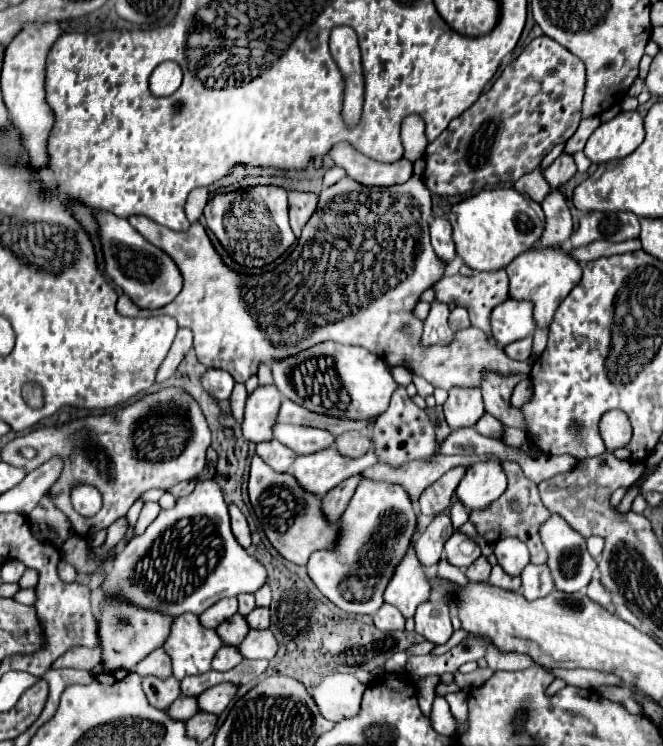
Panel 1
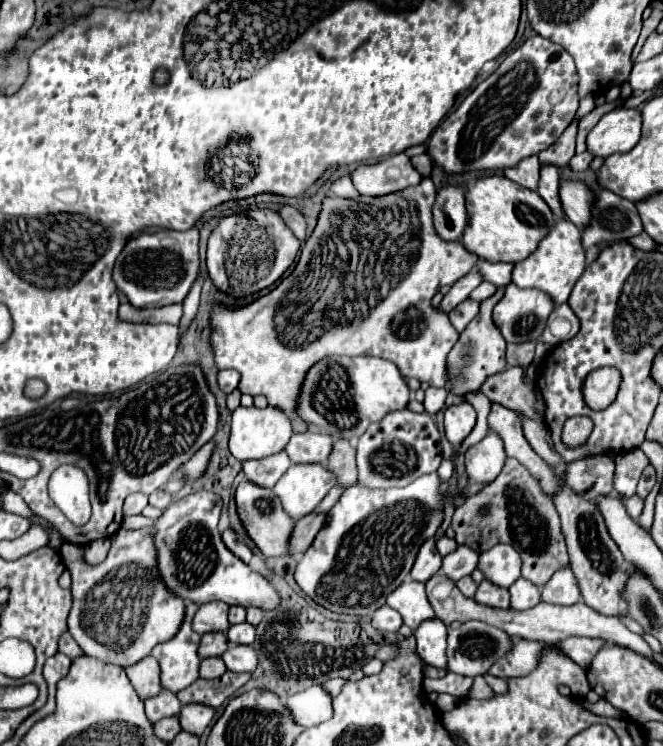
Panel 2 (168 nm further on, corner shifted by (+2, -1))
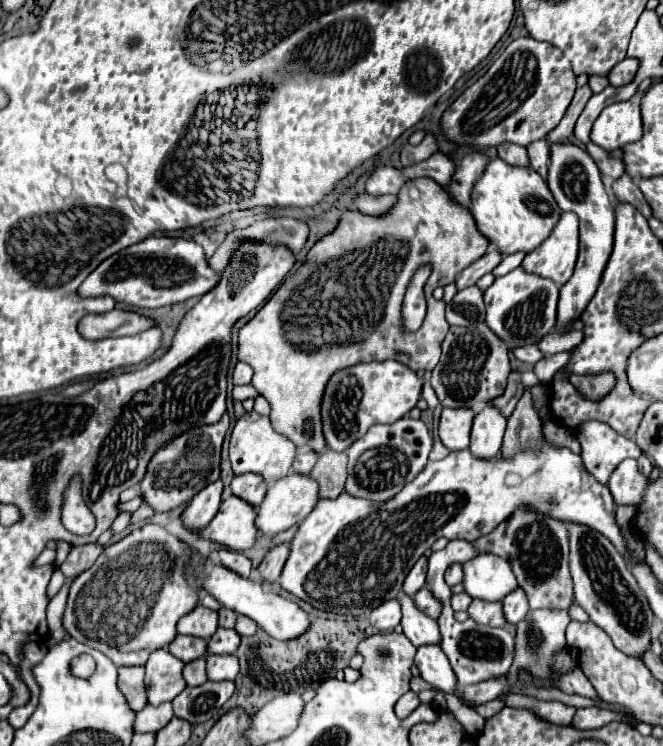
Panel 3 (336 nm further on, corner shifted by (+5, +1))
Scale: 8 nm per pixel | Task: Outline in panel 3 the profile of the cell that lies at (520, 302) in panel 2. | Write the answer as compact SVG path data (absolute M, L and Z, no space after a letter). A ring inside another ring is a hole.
M517 267L505 277L497 277L495 283L485 291L485 307L487 307L485 321L495 331L495 335L507 341L511 349L521 345L533 345L555 329L557 299L559 287L551 279L529 275L521 267Z

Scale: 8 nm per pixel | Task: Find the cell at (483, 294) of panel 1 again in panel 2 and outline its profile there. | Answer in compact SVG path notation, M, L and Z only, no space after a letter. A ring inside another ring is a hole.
M498 287L496 295L482 301L478 317L472 319L472 327L466 327L466 333L460 333L460 339L448 353L448 359L446 359L448 391L458 397L466 397L468 393L480 391L480 387L490 375L502 373L506 369L506 341L502 339L502 333L492 321L492 307L496 305L498 297L502 297L502 291L504 287Z

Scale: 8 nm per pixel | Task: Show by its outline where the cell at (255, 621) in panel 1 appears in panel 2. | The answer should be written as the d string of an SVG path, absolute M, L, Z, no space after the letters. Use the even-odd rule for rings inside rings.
M238 623L238 625L232 625L228 631L226 631L226 639L228 643L236 643L236 645L250 645L256 637L256 629L250 627L248 623Z

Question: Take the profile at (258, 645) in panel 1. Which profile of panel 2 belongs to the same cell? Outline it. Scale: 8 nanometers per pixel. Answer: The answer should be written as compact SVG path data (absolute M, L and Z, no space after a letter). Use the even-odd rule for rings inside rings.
M250 645L248 647L228 647L222 653L222 661L226 663L226 669L234 673L252 673L258 665L256 651Z

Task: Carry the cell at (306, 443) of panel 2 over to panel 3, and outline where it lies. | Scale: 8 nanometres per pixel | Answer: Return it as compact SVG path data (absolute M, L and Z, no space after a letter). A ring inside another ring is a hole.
M305 451L305 453L297 453L295 455L295 461L293 461L293 471L295 473L305 473L309 475L313 465L317 463L319 459L319 453L311 453L311 451Z

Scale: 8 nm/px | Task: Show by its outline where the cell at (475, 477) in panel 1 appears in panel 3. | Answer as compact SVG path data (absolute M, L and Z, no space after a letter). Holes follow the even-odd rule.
M491 405L475 415L471 429L471 445L469 445L469 451L473 453L475 459L491 461L499 455L505 425L507 419Z

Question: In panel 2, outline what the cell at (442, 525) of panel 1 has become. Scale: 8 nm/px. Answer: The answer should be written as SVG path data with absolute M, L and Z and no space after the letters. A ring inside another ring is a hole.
M428 539L420 547L420 553L410 571L410 577L412 577L412 581L426 583L426 579L430 579L440 569L440 565L442 565L442 557L436 551L436 543L434 543L434 539Z

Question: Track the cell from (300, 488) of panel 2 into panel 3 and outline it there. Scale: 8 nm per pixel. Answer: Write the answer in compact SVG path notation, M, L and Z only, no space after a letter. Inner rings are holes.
M289 473L287 477L275 481L275 485L269 485L267 495L263 499L263 503L259 505L259 515L255 525L265 533L265 535L277 535L289 527L293 527L295 523L303 521L313 507L319 501L319 485L315 479L311 479L309 475L301 475L301 473Z

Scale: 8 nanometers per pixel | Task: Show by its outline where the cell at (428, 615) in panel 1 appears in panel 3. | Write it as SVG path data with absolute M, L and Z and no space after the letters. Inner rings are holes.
M423 645L417 647L415 655L415 665L421 671L421 677L437 687L439 691L453 693L457 685L457 677L447 661L447 655L443 653L441 645Z

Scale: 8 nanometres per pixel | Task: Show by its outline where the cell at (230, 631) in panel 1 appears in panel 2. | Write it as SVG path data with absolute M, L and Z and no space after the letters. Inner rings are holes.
M206 633L200 639L198 655L202 659L206 659L206 657L220 657L222 651L226 651L226 647L228 647L228 643L226 643L226 635L224 633Z

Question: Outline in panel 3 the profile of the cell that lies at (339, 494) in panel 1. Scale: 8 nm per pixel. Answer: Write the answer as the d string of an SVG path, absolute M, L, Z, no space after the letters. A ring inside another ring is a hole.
M289 541L275 545L275 547L265 555L265 559L261 561L261 565L259 565L259 573L261 573L261 577L263 577L267 583L273 583L273 581L279 579L279 573L283 571L285 561L287 561L289 545L291 545Z

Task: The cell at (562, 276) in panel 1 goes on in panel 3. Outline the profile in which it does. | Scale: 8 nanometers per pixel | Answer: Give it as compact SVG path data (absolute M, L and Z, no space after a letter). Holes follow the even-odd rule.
M561 213L559 223L553 227L551 235L531 253L525 255L521 267L527 273L547 277L559 287L571 279L579 251L577 237L577 215Z

